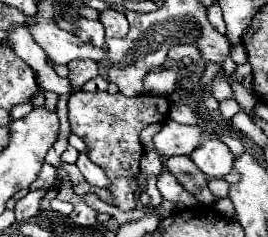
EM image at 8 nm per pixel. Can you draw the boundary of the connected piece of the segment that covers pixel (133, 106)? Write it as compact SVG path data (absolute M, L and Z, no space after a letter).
M75 92L69 98L69 122L71 132L83 138L83 142L89 146L89 158L99 164L103 170L107 170L109 180L113 186L109 188L113 192L113 202L121 210L133 210L133 190L129 188L129 180L139 176L139 160L143 156L143 146L139 142L139 132L155 122L165 122L169 114L171 102L167 96L123 96L121 92L109 94L109 92Z

